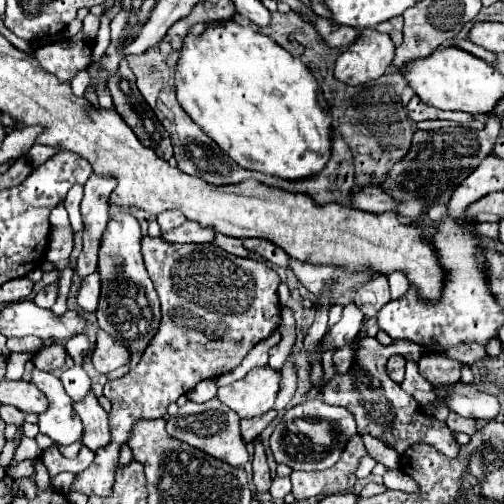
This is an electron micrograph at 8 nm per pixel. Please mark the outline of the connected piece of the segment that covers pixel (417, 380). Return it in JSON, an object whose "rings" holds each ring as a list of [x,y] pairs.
{"rings":[[[414,361],[406,363],[406,377],[402,381],[402,387],[406,393],[414,393],[416,389],[420,391],[434,391],[434,385],[430,381],[426,381],[420,373],[418,373],[418,365]]]}

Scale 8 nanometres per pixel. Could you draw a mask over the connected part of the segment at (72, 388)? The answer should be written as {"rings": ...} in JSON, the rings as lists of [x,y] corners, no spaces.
{"rings":[[[76,363],[72,369],[66,369],[64,375],[60,375],[60,381],[66,393],[72,397],[72,401],[84,399],[84,395],[88,395],[90,391],[90,377],[86,375],[80,363]]]}

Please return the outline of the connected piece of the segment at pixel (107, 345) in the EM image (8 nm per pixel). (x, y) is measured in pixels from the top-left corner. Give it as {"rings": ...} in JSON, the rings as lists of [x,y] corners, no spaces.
{"rings":[[[98,331],[96,347],[92,353],[92,363],[98,373],[110,373],[128,361],[128,349],[116,343],[106,331]]]}

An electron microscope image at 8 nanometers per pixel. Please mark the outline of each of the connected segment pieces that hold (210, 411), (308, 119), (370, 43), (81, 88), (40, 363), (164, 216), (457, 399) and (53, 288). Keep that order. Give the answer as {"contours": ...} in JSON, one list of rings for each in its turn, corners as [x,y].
{"contours":[[[[216,397],[206,403],[188,401],[186,405],[182,405],[178,409],[178,413],[168,419],[166,431],[172,437],[176,437],[184,443],[190,443],[192,447],[198,447],[200,451],[204,451],[232,467],[242,467],[248,461],[246,441],[242,439],[242,433],[240,433],[240,417],[234,415],[234,411],[230,411],[230,407],[226,407],[226,403],[222,403]]],[[[230,19],[226,23],[196,23],[190,29],[190,33],[186,35],[178,63],[176,63],[176,97],[178,97],[178,103],[182,105],[182,109],[190,115],[190,119],[212,141],[216,141],[220,145],[220,149],[226,151],[240,167],[254,169],[254,171],[260,171],[266,175],[276,175],[282,179],[302,179],[302,177],[314,175],[326,165],[326,161],[330,157],[330,111],[328,111],[328,103],[326,103],[324,95],[322,95],[322,105],[320,105],[320,95],[322,95],[322,89],[318,87],[314,75],[310,75],[308,67],[300,59],[294,59],[284,47],[274,43],[274,39],[270,39],[268,35],[254,31],[250,25],[236,23],[234,19]]],[[[362,29],[348,51],[338,57],[334,75],[342,83],[350,85],[364,85],[370,79],[378,79],[390,67],[394,59],[394,49],[396,45],[388,33]]],[[[86,71],[79,72],[71,81],[71,89],[74,95],[83,97],[86,87],[89,84],[89,75]]],[[[52,343],[50,347],[44,347],[34,357],[34,365],[42,371],[56,371],[56,369],[62,369],[66,365],[66,357],[68,357],[66,347],[60,343]]],[[[162,211],[156,219],[158,219],[162,231],[172,231],[174,227],[180,227],[186,221],[186,217],[180,211]]],[[[454,387],[448,391],[448,407],[462,417],[494,419],[500,411],[500,403],[494,395],[478,391],[474,387]]],[[[50,283],[44,291],[40,291],[40,293],[34,297],[34,303],[38,303],[38,307],[50,309],[50,307],[56,303],[56,297],[58,297],[58,283]]]]}

